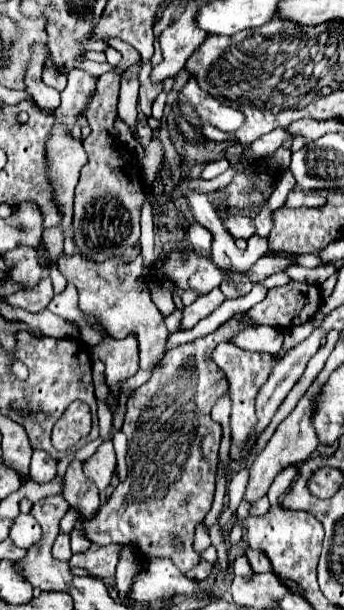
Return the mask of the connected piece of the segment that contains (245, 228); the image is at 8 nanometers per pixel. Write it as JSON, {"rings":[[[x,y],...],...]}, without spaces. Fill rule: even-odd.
{"rings":[[[217,207],[217,213],[225,213],[225,227],[231,231],[231,235],[235,239],[251,239],[255,235],[255,223],[251,217],[245,215],[233,215],[229,211],[225,211],[225,207]]]}

